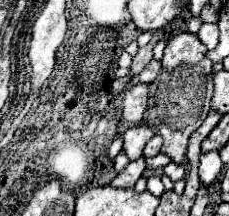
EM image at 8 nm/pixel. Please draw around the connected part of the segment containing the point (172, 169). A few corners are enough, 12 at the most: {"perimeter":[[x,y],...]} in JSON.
{"perimeter":[[166,164],[162,170],[174,182],[186,174],[182,164]]}

